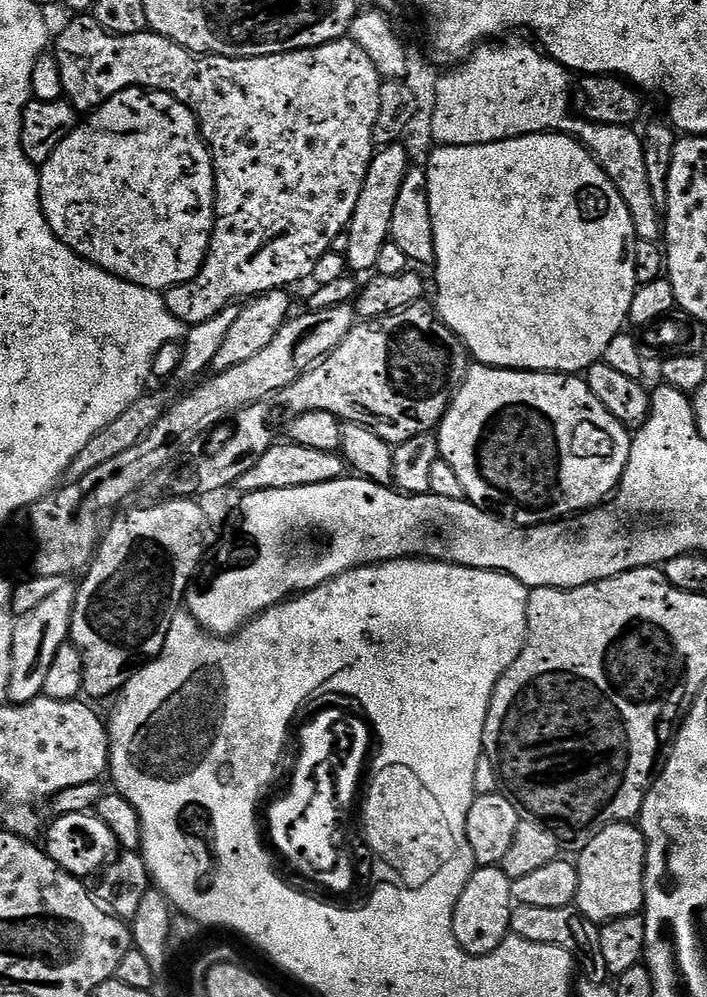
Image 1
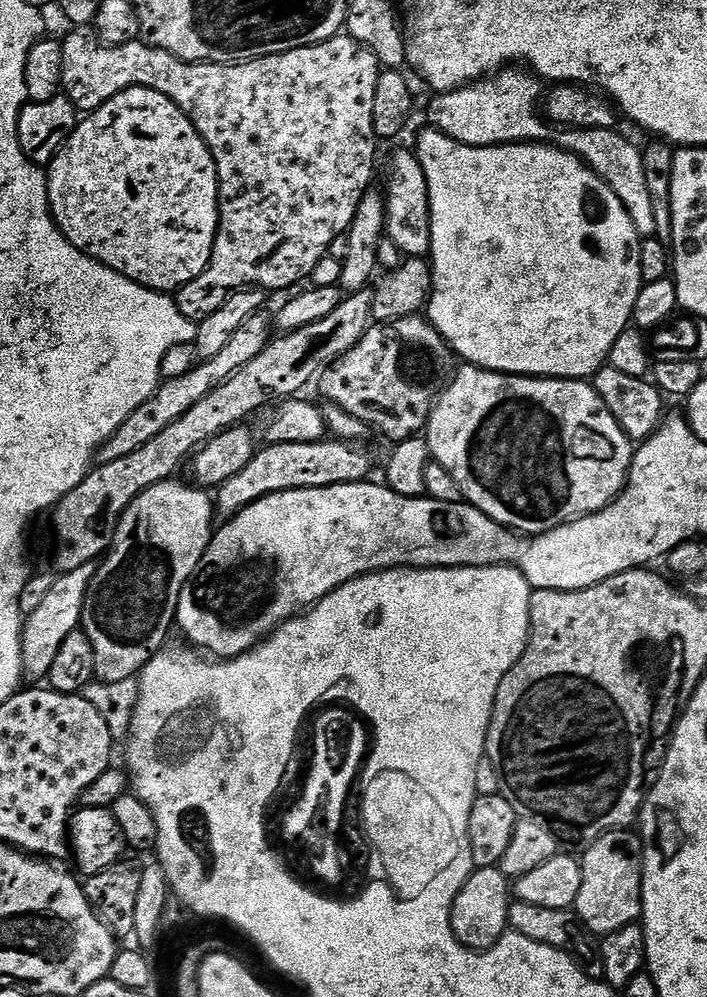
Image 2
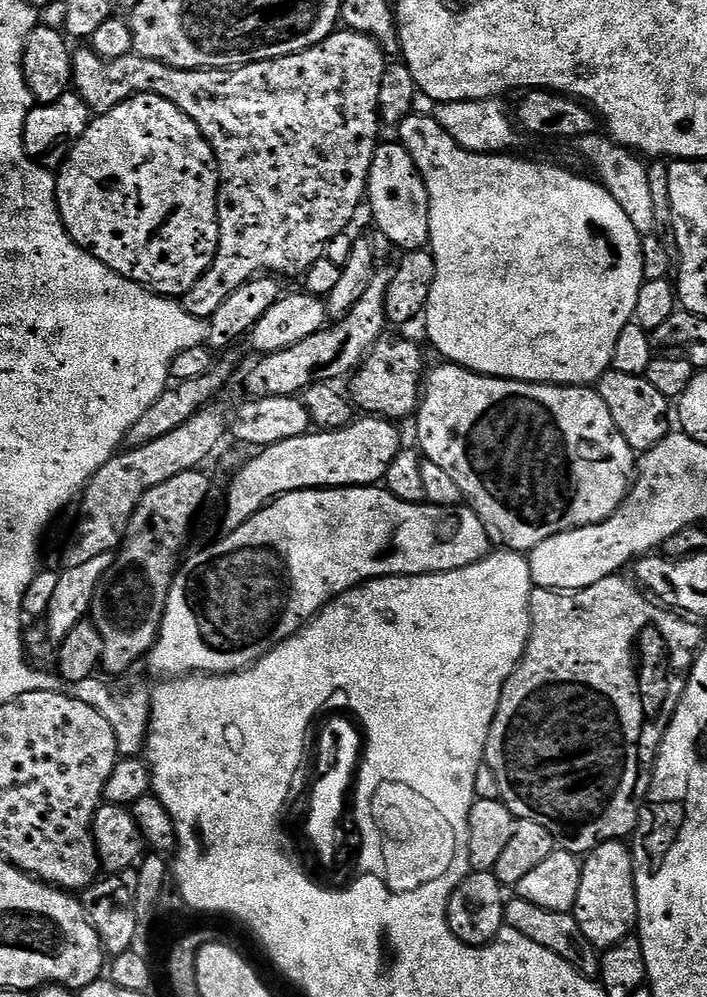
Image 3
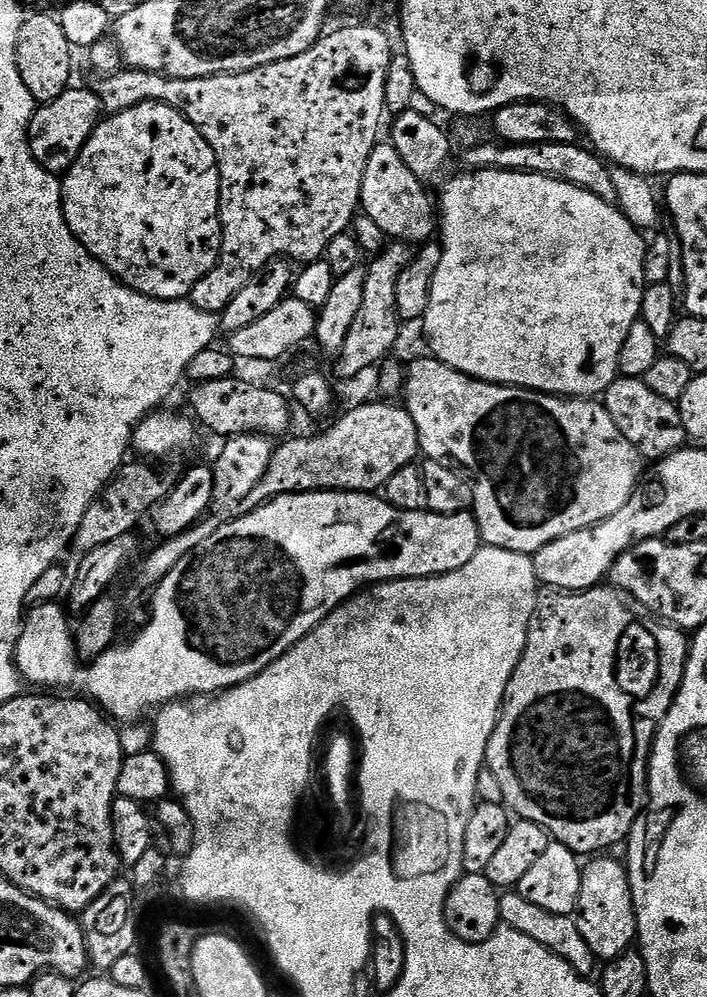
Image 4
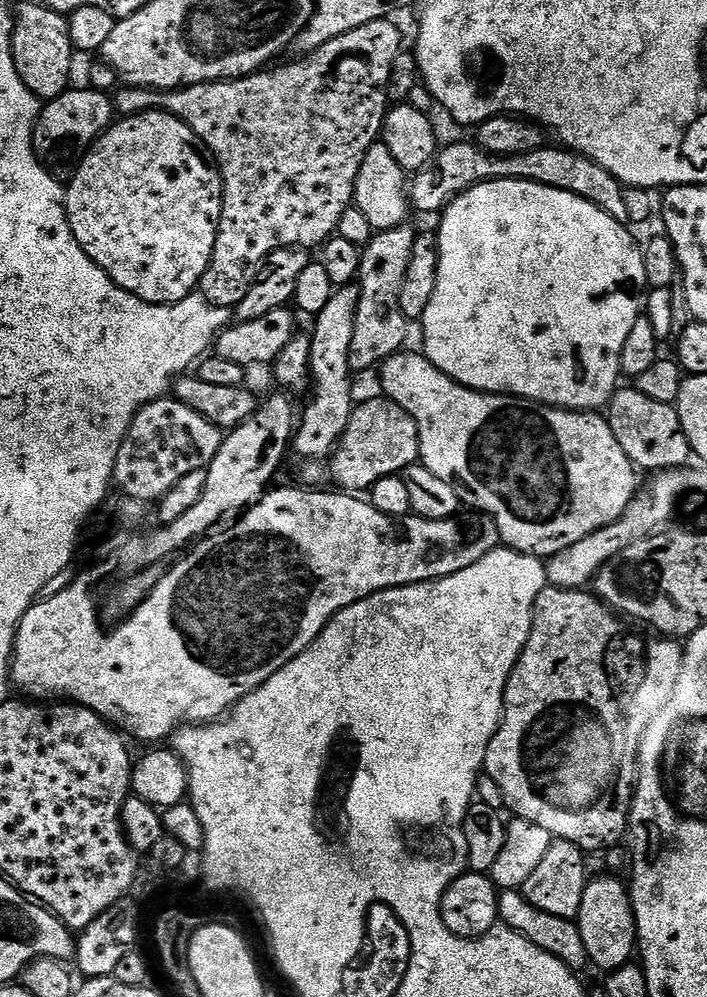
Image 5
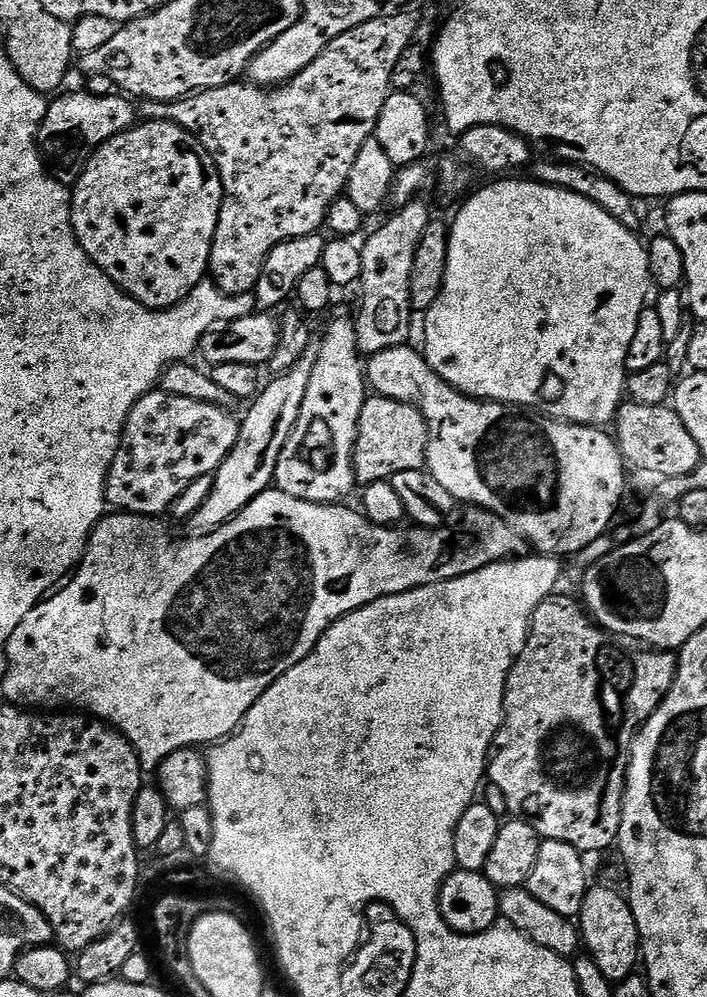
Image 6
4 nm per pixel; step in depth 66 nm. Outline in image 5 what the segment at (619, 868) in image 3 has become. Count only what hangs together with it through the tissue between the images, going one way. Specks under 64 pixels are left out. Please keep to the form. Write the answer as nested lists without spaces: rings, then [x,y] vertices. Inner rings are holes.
[[[612,876],[589,879],[582,894],[582,910],[578,917],[582,942],[586,942],[589,961],[604,968],[605,973],[613,972],[633,959],[638,948],[636,938],[636,915],[632,909],[632,897],[627,883]]]

